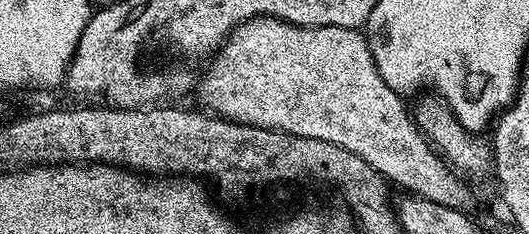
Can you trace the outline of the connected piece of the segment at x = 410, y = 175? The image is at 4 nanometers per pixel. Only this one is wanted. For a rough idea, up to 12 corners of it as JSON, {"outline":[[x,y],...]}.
{"outline":[[235,26],[199,79],[231,122],[326,140],[409,195],[471,190],[359,29]]}

